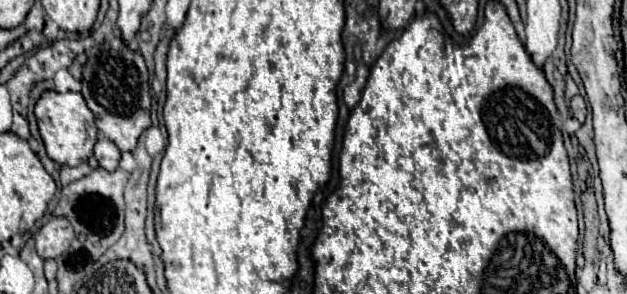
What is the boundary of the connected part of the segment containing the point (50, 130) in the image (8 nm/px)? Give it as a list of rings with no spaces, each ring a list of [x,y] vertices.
[[[44,91],[36,105],[34,105],[34,115],[38,119],[38,131],[44,141],[46,153],[50,159],[54,159],[60,165],[80,165],[86,161],[94,149],[94,143],[98,139],[98,129],[94,125],[94,115],[86,107],[84,97],[76,91],[68,93],[58,93],[58,91]]]

